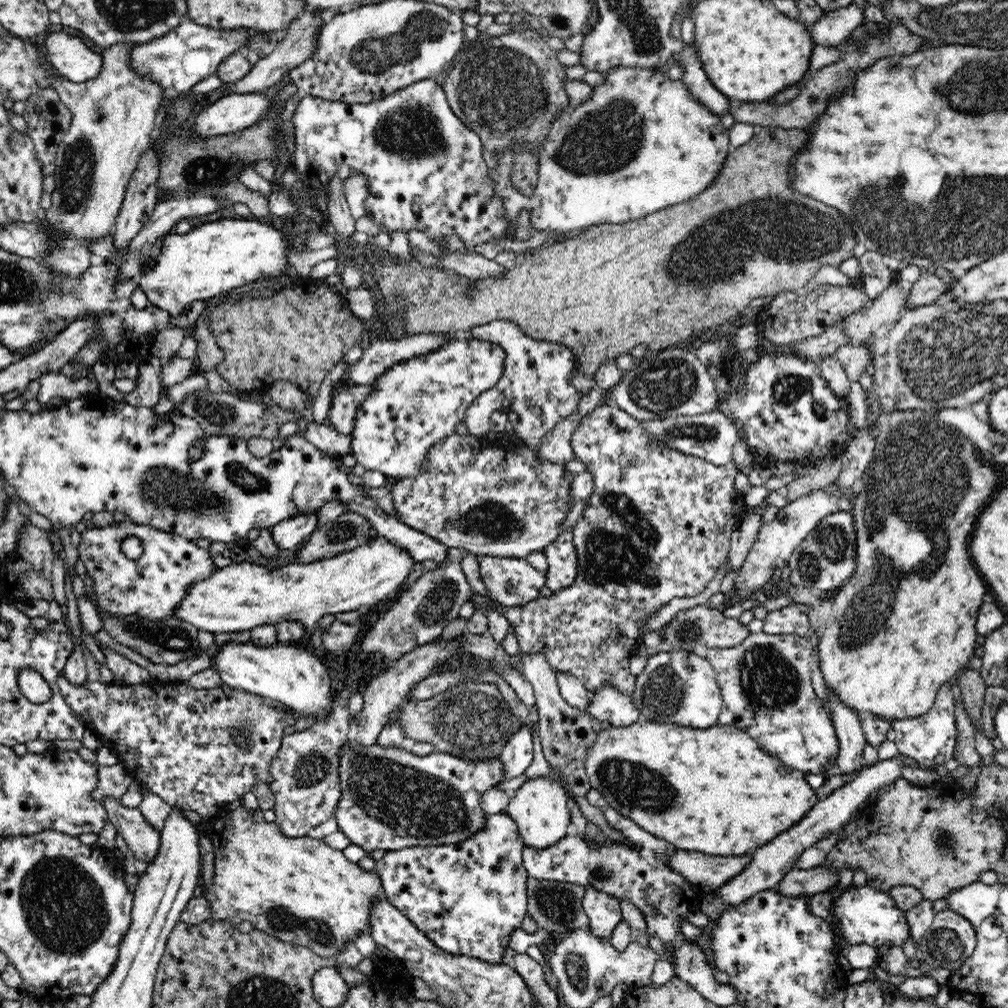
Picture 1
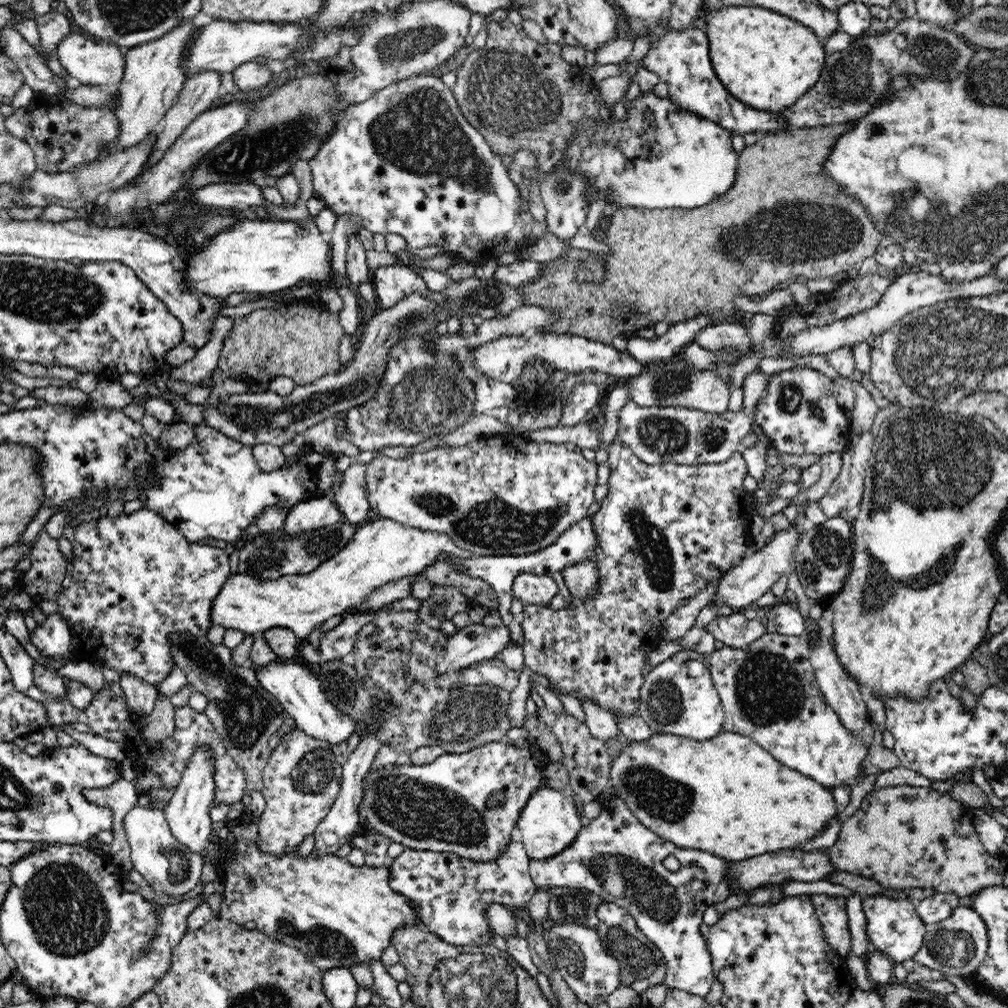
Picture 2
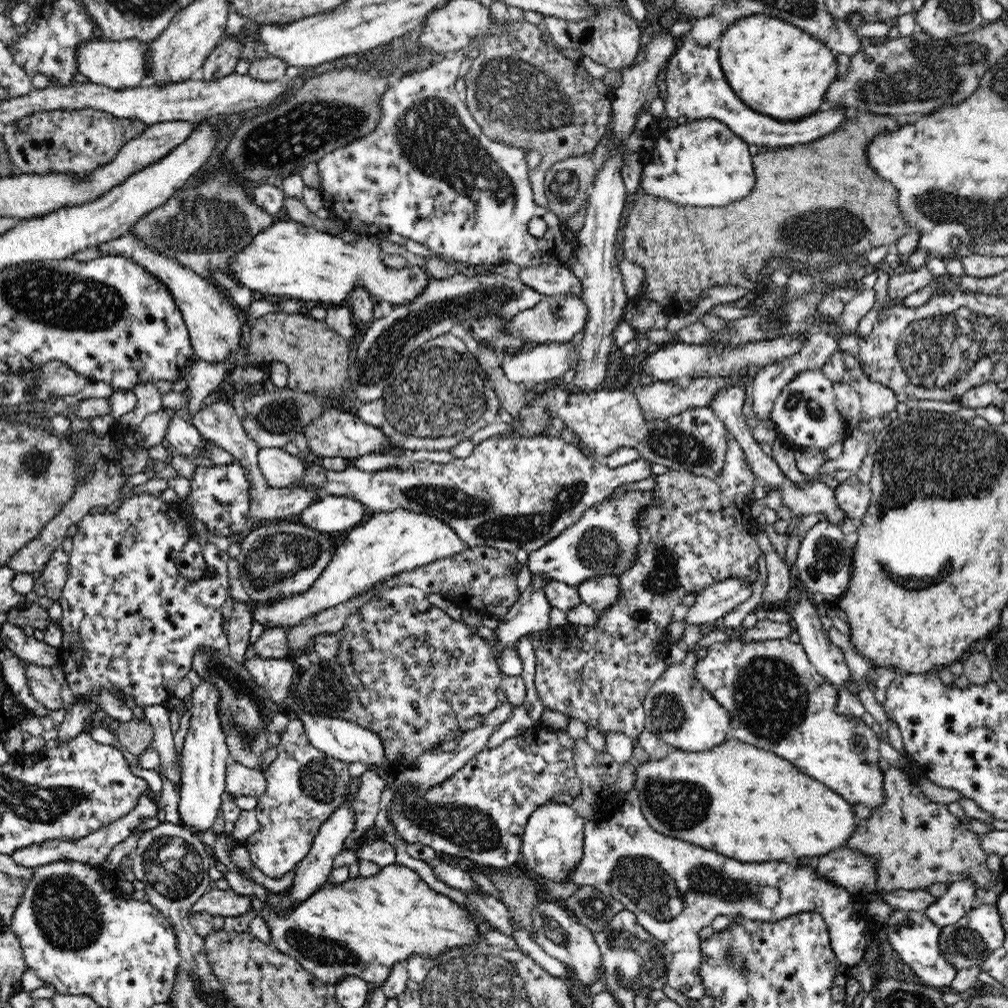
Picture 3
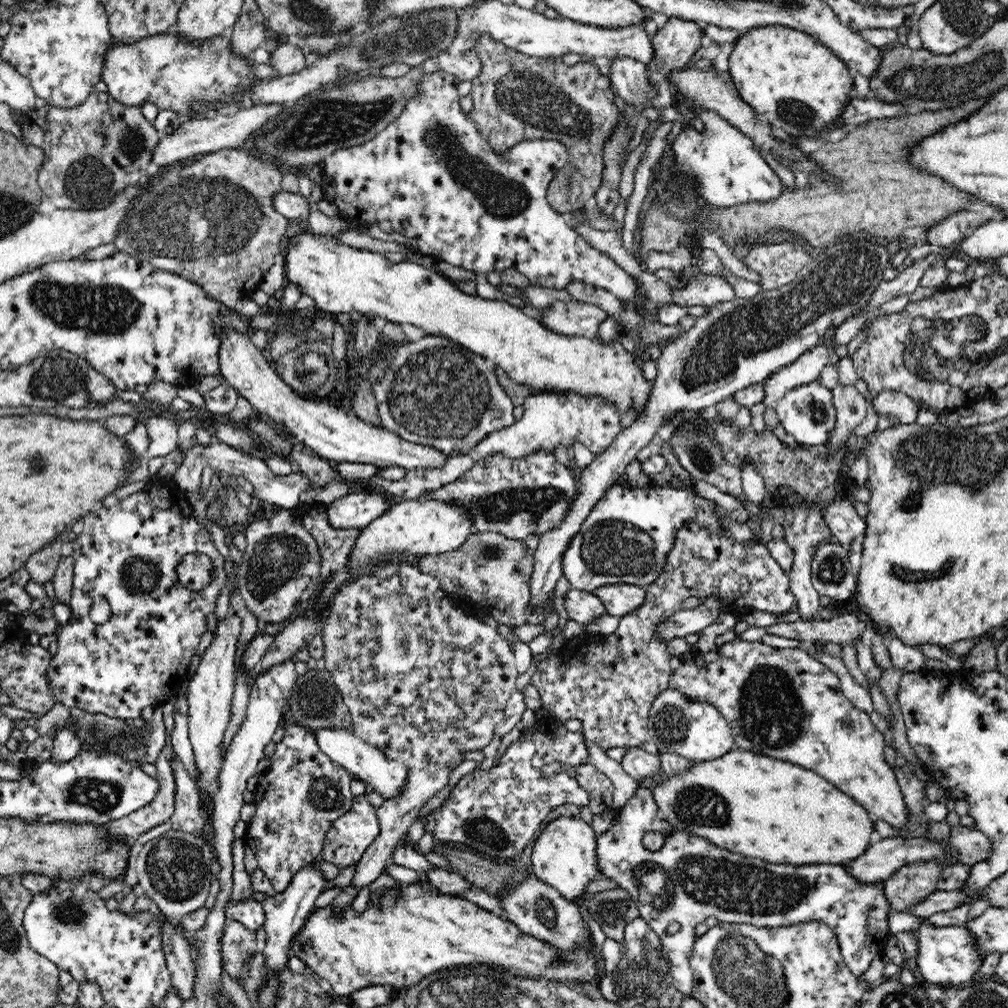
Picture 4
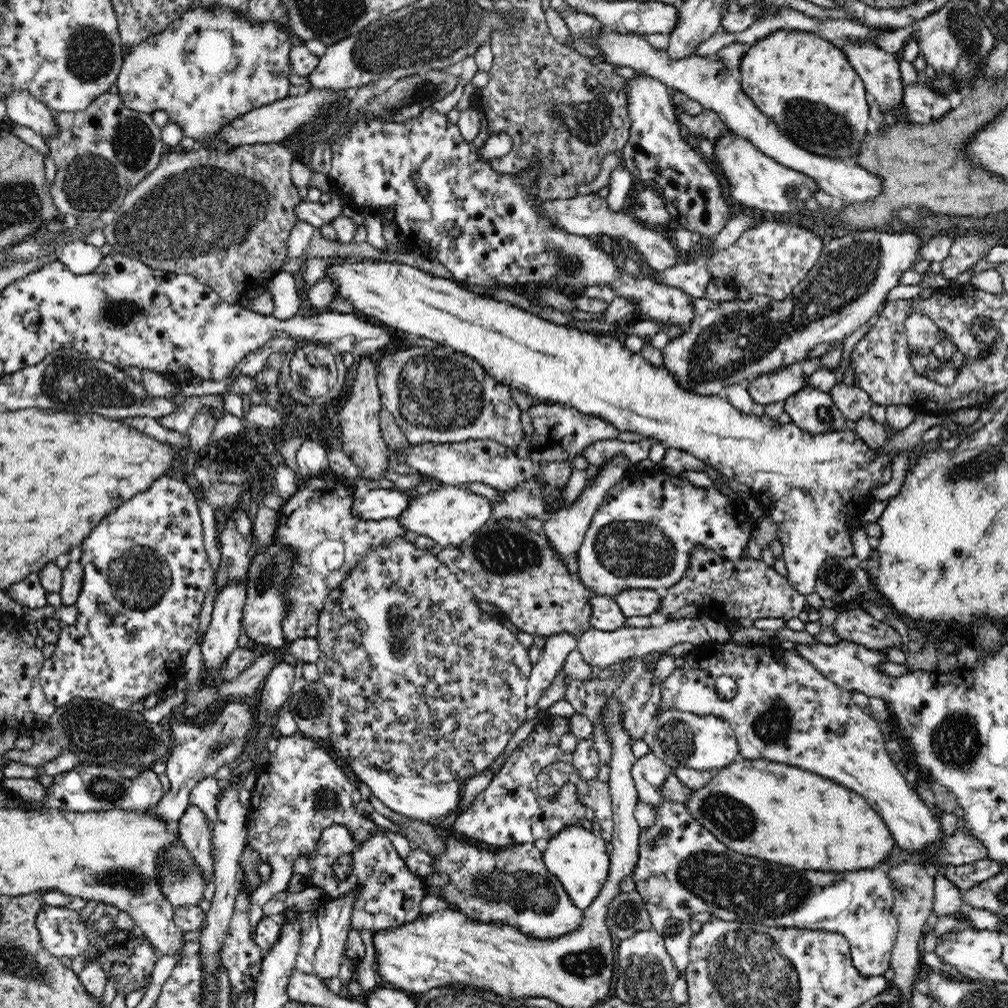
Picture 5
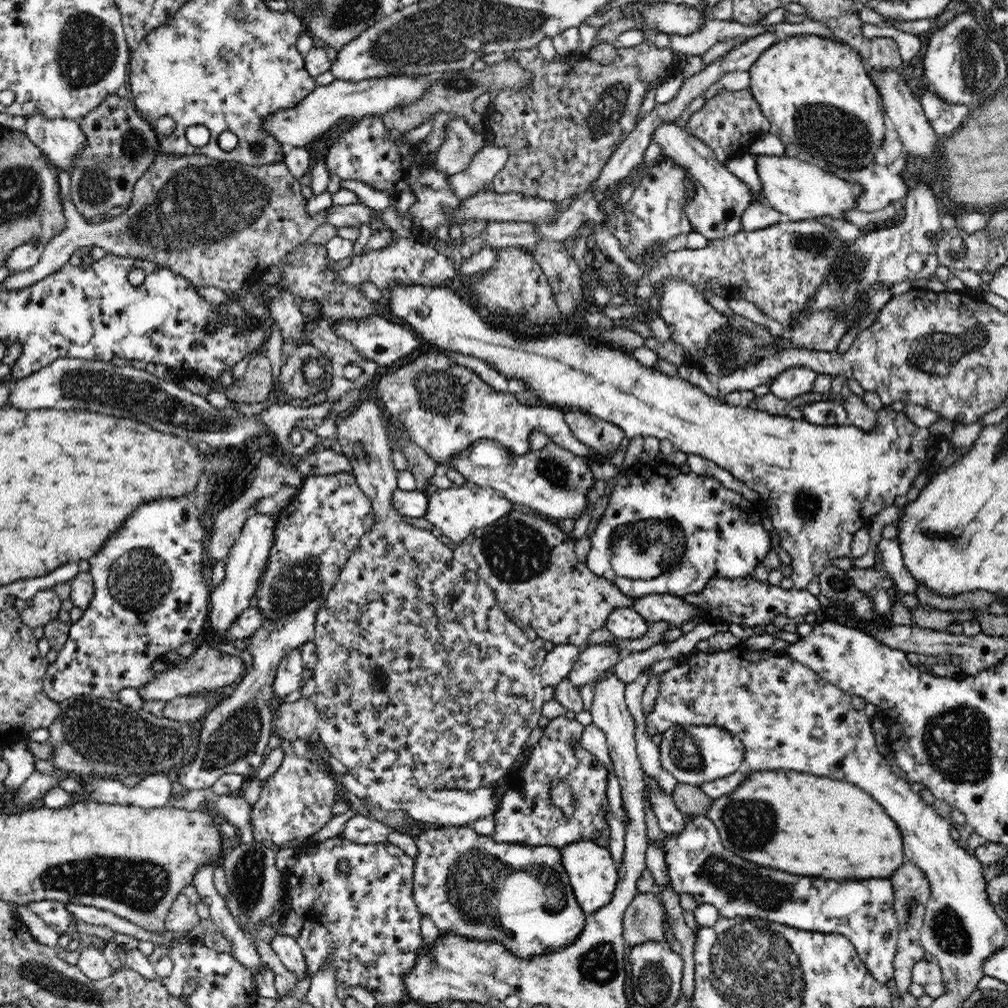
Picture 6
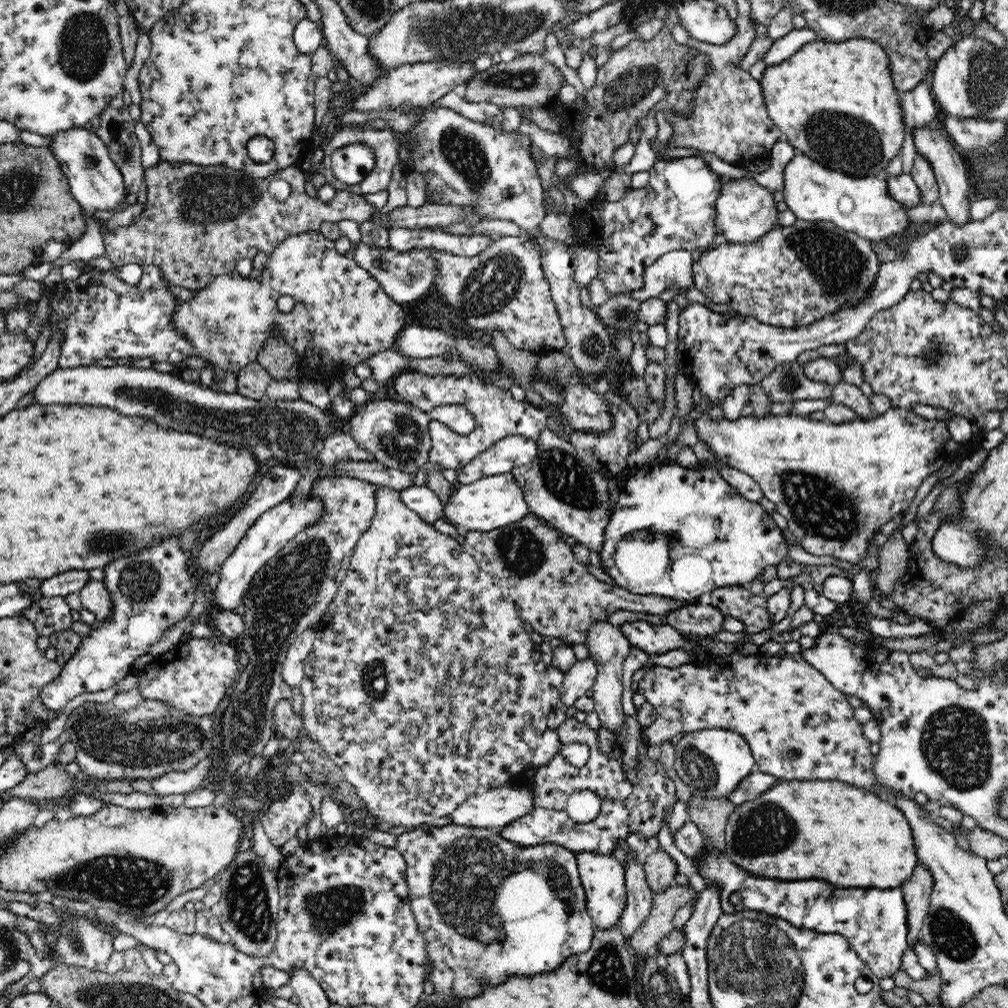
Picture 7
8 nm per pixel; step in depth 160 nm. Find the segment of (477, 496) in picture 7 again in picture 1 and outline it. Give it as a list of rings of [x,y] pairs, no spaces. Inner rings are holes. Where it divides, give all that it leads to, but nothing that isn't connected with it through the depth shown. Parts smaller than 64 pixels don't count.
[[[374,532],[374,536],[364,544],[360,544],[358,548],[311,563],[288,564],[280,570],[266,570],[250,562],[230,564],[223,568],[216,567],[208,578],[192,583],[187,588],[184,598],[175,608],[175,617],[194,625],[199,630],[212,632],[214,635],[220,632],[250,631],[263,624],[278,624],[282,621],[298,621],[302,623],[306,632],[312,632],[316,628],[314,624],[324,614],[335,615],[338,612],[350,612],[350,610],[361,611],[390,598],[405,582],[415,563],[405,548],[398,548],[387,538]]]

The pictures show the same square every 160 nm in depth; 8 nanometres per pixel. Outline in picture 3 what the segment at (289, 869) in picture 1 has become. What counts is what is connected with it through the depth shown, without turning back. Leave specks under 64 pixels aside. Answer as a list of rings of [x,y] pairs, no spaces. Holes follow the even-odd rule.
[[[396,864],[381,867],[371,877],[362,877],[360,874],[359,877],[349,878],[342,884],[336,885],[328,880],[317,888],[316,892],[306,897],[306,900],[279,913],[264,901],[260,911],[250,909],[243,915],[226,917],[223,928],[226,931],[242,932],[255,916],[264,918],[269,926],[271,942],[280,952],[292,956],[292,959],[308,969],[318,980],[334,986],[346,975],[360,977],[372,986],[382,985],[394,964],[408,962],[408,958],[413,956],[434,958],[453,948],[476,946],[483,941],[483,930],[486,927],[495,929],[485,919],[476,922],[469,910],[432,890],[415,870]]]

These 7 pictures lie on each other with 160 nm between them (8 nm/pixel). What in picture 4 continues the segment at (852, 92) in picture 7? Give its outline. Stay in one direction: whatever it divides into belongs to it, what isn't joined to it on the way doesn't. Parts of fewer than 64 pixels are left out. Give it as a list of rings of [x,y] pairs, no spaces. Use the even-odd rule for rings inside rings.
[[[782,25],[756,27],[741,33],[729,54],[729,73],[739,96],[785,136],[815,139],[820,143],[844,134],[839,118],[849,101],[853,75],[847,66],[818,39]]]

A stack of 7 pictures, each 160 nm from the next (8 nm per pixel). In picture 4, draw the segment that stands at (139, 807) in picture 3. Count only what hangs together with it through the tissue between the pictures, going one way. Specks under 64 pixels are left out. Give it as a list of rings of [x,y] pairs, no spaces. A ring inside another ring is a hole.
[[[170,698],[168,702],[163,703],[162,708],[164,712],[164,723],[166,730],[166,745],[160,754],[158,754],[158,758],[156,758],[155,766],[157,768],[157,781],[159,782],[159,791],[158,794],[154,797],[154,800],[139,808],[135,812],[128,814],[128,816],[124,816],[124,818],[116,821],[111,821],[106,826],[107,828],[107,836],[111,838],[111,840],[121,840],[121,842],[126,842],[133,844],[135,839],[138,839],[139,836],[148,832],[148,830],[163,824],[167,820],[174,815],[175,812],[175,792],[176,792],[176,783],[175,778],[172,772],[171,761],[174,760],[174,756],[177,756],[174,753],[174,747],[172,747],[172,729],[174,728],[174,704],[176,704],[176,698]]]

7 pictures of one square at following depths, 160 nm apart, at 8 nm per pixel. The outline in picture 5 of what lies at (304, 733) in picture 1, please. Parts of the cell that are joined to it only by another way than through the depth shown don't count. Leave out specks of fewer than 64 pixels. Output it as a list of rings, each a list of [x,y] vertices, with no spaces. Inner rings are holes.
[[[296,731],[292,736],[278,736],[278,748],[271,753],[270,760],[264,765],[263,770],[257,774],[254,788],[251,792],[251,805],[248,808],[247,817],[247,842],[250,846],[259,852],[261,862],[268,862],[271,866],[271,876],[268,881],[262,883],[251,892],[251,908],[249,914],[250,933],[252,937],[255,935],[257,922],[264,916],[262,906],[274,898],[278,892],[286,891],[288,881],[292,878],[294,870],[292,865],[298,856],[305,854],[308,856],[314,848],[318,840],[320,840],[322,831],[330,826],[340,824],[345,826],[356,843],[365,841],[371,837],[374,832],[384,831],[386,837],[392,841],[396,852],[404,861],[411,852],[412,844],[400,833],[394,833],[388,830],[382,830],[376,826],[368,817],[362,817],[356,813],[354,802],[352,801],[352,792],[357,789],[357,783],[347,770],[343,770],[338,761],[333,760],[333,754],[326,751],[309,737],[304,737],[302,733]]]

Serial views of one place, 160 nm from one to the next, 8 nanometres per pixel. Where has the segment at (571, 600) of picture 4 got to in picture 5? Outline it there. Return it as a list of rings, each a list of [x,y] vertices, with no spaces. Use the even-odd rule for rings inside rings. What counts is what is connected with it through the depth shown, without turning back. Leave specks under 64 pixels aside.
[[[592,595],[589,598],[590,624],[596,630],[612,632],[624,627],[625,614],[617,605],[613,597],[606,595]]]

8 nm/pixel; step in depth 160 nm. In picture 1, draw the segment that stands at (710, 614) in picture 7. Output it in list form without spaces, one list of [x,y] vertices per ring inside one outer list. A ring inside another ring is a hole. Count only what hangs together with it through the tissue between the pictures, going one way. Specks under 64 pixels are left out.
[[[573,527],[564,530],[543,550],[548,563],[545,586],[553,592],[571,585],[577,575],[578,559],[572,530]]]

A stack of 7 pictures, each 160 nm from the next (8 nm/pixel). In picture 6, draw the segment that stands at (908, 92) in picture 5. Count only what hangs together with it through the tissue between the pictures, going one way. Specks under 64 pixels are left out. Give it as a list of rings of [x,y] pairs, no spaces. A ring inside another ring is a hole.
[[[928,84],[918,88],[915,93],[928,122],[940,137],[951,135],[963,123],[971,109],[965,104],[952,104],[940,99],[936,93],[930,91]]]

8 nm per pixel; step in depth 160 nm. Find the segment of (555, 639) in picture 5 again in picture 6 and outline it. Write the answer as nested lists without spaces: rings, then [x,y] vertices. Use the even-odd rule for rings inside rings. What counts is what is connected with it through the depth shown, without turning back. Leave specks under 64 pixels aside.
[[[557,644],[548,651],[541,665],[542,685],[556,687],[560,681],[567,679],[571,668],[583,651],[582,647],[574,644]]]

